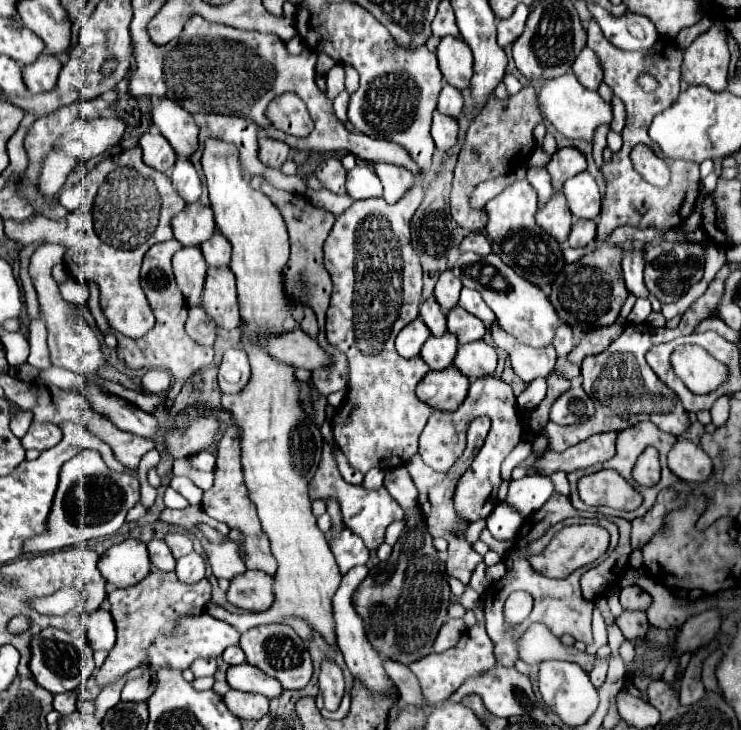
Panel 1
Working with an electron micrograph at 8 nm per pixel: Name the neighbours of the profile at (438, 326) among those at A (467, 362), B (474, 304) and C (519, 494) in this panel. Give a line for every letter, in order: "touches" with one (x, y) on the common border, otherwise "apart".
A: apart
B: apart
C: apart

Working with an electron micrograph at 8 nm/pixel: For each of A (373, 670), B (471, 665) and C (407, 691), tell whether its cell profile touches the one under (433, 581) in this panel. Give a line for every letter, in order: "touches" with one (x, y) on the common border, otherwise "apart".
A: touches (361, 617)
B: touches (420, 658)
C: touches (397, 661)

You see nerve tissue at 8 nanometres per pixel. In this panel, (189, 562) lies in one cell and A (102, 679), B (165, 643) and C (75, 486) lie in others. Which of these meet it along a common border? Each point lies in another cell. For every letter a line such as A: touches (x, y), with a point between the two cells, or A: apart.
A: touches (186, 582)
B: apart
C: apart

